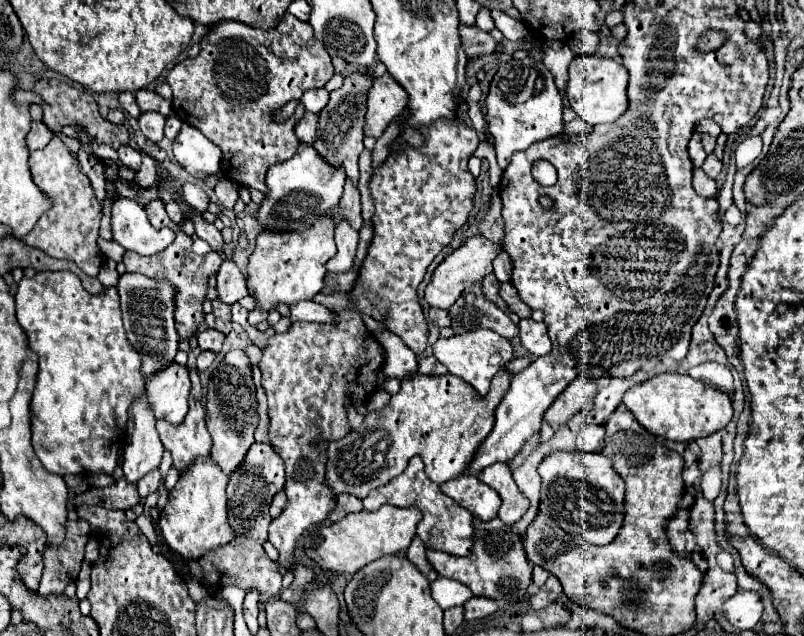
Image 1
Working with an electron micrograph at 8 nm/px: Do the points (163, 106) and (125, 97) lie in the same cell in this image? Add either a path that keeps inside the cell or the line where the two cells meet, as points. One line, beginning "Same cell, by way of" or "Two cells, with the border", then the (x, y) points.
Two cells, with the border (135, 93), (135, 99), (138, 103), (138, 106), (140, 107), (141, 112)

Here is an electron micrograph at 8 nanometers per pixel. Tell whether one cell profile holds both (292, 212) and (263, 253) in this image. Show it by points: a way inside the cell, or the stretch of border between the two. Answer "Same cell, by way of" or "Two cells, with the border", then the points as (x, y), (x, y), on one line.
Two cells, with the border (262, 231), (273, 232), (274, 234), (276, 232), (303, 232), (311, 228), (313, 223), (324, 216), (325, 213), (329, 213)

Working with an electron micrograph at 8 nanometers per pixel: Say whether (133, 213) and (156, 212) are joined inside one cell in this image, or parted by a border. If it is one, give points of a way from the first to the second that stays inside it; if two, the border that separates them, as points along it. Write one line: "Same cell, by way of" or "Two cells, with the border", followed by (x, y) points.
Two cells, with the border (127, 251), (132, 251), (142, 256), (153, 256), (168, 248), (176, 239), (176, 233), (169, 227), (156, 230), (150, 224), (150, 219), (143, 205)

